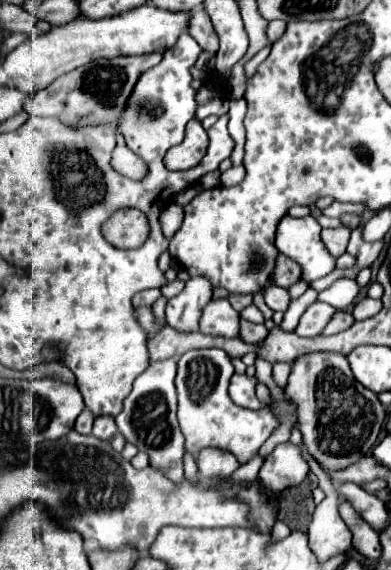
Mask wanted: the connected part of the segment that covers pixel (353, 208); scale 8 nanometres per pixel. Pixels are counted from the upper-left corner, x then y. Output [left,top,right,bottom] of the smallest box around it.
[322,201,366,218]

